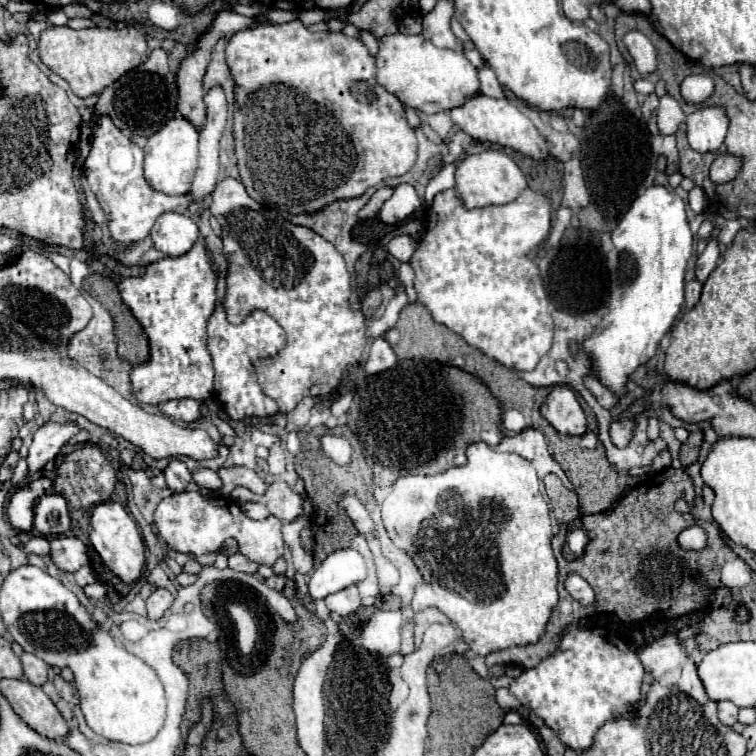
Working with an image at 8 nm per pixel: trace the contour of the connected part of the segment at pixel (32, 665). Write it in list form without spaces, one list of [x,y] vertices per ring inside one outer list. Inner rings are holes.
[[[22,653],[20,655],[20,661],[22,661],[22,667],[24,667],[24,677],[34,683],[34,685],[44,685],[46,679],[48,679],[48,665],[32,655],[32,653]]]

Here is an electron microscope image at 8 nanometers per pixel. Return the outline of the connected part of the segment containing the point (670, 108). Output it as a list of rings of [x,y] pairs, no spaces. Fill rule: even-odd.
[[[662,97],[658,107],[658,129],[662,135],[674,135],[678,131],[676,125],[684,121],[684,113],[680,103],[674,97]]]

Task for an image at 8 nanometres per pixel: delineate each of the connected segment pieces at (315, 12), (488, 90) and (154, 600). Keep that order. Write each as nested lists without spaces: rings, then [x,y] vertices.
[[[308,9],[308,11],[302,11],[298,15],[298,19],[308,27],[312,23],[322,23],[326,19],[326,11],[324,9]]]
[[[484,63],[478,69],[478,79],[480,79],[480,91],[484,95],[496,97],[496,99],[500,99],[504,95],[502,87],[500,87],[500,83],[498,83],[498,79],[496,79],[496,75],[494,75],[494,71],[492,71],[492,67],[488,63]]]
[[[154,589],[152,595],[146,601],[146,609],[148,609],[148,619],[160,619],[164,615],[166,609],[170,609],[174,601],[174,595],[168,589]]]

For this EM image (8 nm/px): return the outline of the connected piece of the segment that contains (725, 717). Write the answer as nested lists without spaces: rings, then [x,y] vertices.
[[[718,701],[718,719],[732,727],[736,723],[736,717],[738,717],[738,707],[732,703],[732,701]]]

